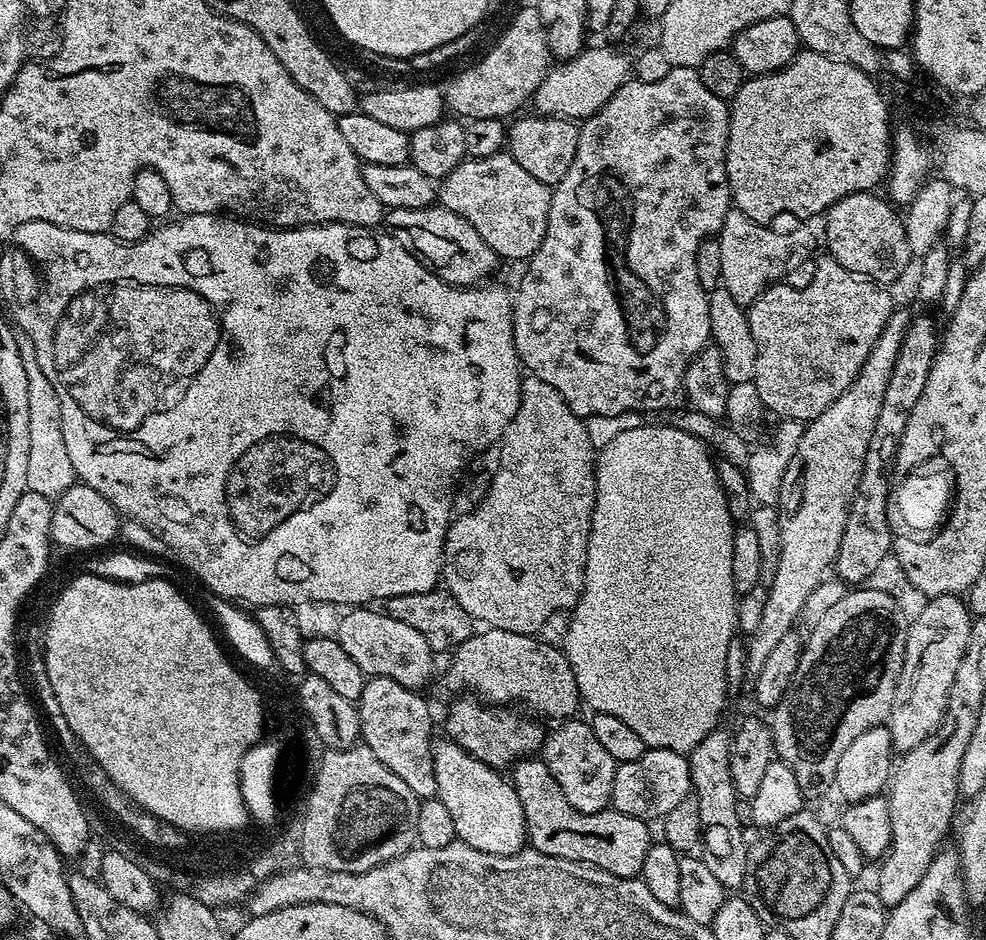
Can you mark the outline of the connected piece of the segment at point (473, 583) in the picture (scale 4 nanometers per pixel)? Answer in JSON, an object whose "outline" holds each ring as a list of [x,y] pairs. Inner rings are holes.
{"outline":[[[528,374],[522,380],[522,399],[520,408],[514,414],[511,425],[502,437],[504,453],[500,456],[500,469],[492,472],[492,485],[487,496],[475,505],[473,512],[465,516],[457,515],[448,525],[448,533],[444,539],[444,562],[445,569],[442,573],[443,587],[456,599],[458,606],[466,610],[466,614],[472,616],[473,621],[489,628],[498,630],[510,630],[514,634],[526,634],[535,636],[543,633],[544,623],[551,618],[555,612],[567,613],[576,607],[580,601],[580,595],[584,589],[584,571],[586,570],[586,550],[590,538],[590,526],[592,515],[596,509],[596,458],[597,449],[592,448],[590,437],[587,434],[585,421],[575,416],[566,406],[562,394],[550,386],[550,382],[542,382],[542,378]]]}

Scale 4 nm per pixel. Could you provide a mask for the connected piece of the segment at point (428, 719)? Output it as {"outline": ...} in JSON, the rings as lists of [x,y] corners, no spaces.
{"outline":[[[374,676],[365,679],[358,701],[360,709],[360,735],[363,747],[369,748],[414,794],[421,798],[435,797],[438,782],[434,779],[432,757],[432,712],[419,691],[402,686],[390,678]]]}

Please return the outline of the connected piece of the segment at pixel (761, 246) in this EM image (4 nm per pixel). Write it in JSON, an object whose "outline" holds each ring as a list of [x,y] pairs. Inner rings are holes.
{"outline":[[[735,206],[729,208],[718,233],[722,246],[720,283],[736,303],[743,306],[753,304],[764,291],[788,278],[799,264],[807,262],[812,252],[812,232],[804,225],[807,223],[797,224],[800,225],[789,232],[779,232],[776,226],[759,224],[746,218],[746,214]]]}

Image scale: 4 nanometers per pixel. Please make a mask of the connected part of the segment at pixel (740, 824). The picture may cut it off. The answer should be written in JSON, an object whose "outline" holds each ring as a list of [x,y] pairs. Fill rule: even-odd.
{"outline":[[[718,726],[712,730],[688,754],[693,795],[698,798],[698,810],[701,811],[701,821],[704,826],[701,832],[700,857],[706,862],[713,875],[722,882],[725,888],[745,883],[750,870],[748,864],[748,848],[744,836],[744,822],[738,818],[737,802],[740,797],[730,778],[729,750],[731,748],[731,731]]]}

